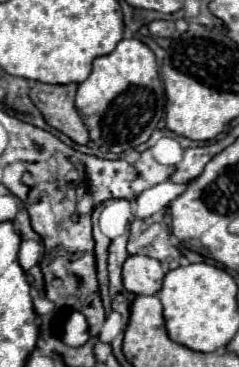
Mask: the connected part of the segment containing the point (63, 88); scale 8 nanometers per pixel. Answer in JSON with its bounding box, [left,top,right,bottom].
[30,83,88,145]

